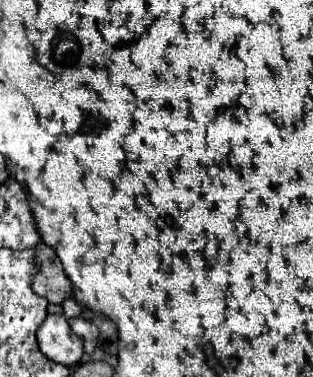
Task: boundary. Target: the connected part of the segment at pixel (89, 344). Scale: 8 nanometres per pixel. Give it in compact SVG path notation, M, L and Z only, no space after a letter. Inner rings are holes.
M71 318L69 320L71 328L75 334L79 334L83 340L85 340L85 352L87 354L93 354L95 346L97 346L97 338L99 338L99 330L95 324L83 320L83 318Z

